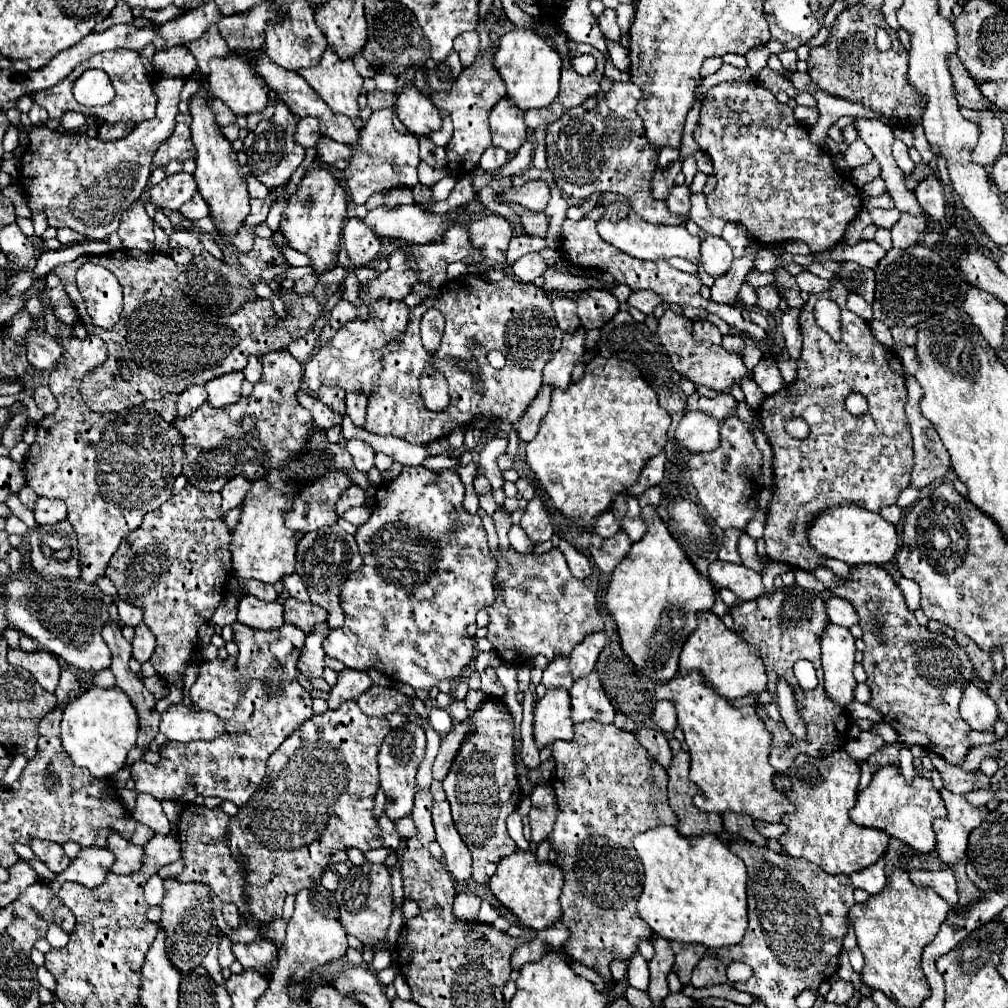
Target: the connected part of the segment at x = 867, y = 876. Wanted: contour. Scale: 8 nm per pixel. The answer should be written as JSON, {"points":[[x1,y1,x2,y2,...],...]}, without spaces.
{"points":[[880,858,874,866,868,866,866,870,854,872,850,876,850,882,854,888,862,888,868,894,880,894,886,886,886,874,884,874,884,858]]}

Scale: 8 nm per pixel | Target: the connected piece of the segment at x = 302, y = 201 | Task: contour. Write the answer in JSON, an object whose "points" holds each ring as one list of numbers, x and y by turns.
{"points":[[316,166,306,172,298,190,288,200,288,208,280,222,280,232,286,236,290,246,312,258,316,274,334,268,336,254,340,248,340,234,346,220,346,192,340,186,338,178,328,168]]}

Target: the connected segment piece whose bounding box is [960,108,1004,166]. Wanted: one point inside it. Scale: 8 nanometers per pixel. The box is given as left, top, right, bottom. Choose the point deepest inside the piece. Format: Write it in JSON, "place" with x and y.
{"place":[989,147]}

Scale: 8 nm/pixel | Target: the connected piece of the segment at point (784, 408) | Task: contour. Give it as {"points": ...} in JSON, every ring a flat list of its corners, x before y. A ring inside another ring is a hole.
{"points":[[832,282,832,292,826,292,826,296,840,304,840,340,830,338,818,326,814,306,820,294,812,294,800,318,804,346,798,358,798,378,774,396,768,396,756,410,774,452,774,490,764,524,766,552,772,560,806,572,822,568,826,560,808,542,808,528,820,512,850,504,880,512,884,506,894,504,898,494,910,484,914,466,912,436,904,412,904,368,898,356,880,346,868,322,844,306,848,290,840,282],[850,392,862,392,868,398,870,408,864,416,852,416,844,408,844,398],[790,418,802,418,810,424,808,438,798,440,786,432,784,424]]}

